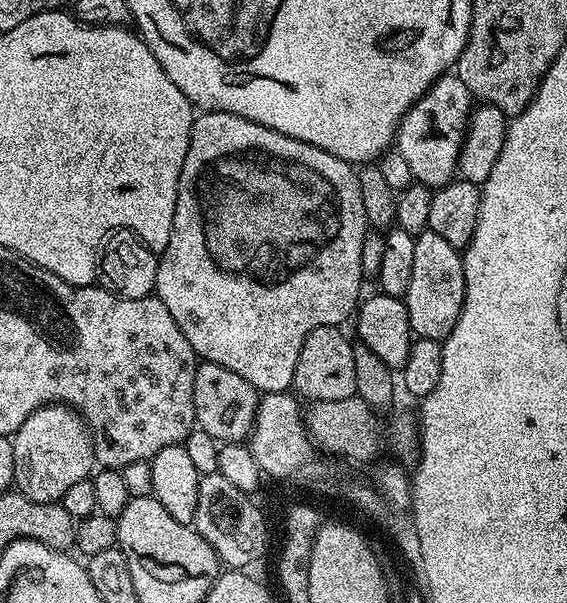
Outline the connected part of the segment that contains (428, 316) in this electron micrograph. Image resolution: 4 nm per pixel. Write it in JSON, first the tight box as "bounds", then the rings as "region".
{"bounds":[403,231,464,339],"region":[[[421,231],[414,245],[414,269],[410,273],[410,289],[406,289],[403,301],[408,310],[413,336],[422,339],[448,338],[454,329],[464,304],[464,257],[455,247],[433,231]]]}

